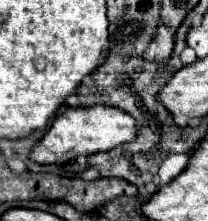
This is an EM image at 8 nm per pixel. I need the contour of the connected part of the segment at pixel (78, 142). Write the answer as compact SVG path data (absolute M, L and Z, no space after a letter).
M79 106L61 110L51 122L45 136L31 148L31 160L37 164L65 164L77 156L111 150L119 144L135 140L135 120L121 108L111 106Z

